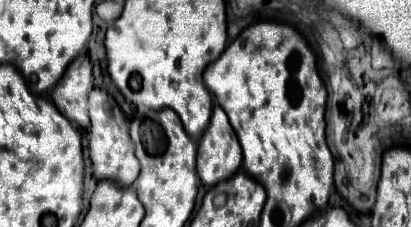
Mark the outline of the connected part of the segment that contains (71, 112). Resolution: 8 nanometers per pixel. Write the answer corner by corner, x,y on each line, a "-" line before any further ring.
81,53
63,73
59,83
55,85
51,99
57,109
77,127
89,127
89,113
87,113
87,95
93,89
93,75
91,75
91,61
85,53

